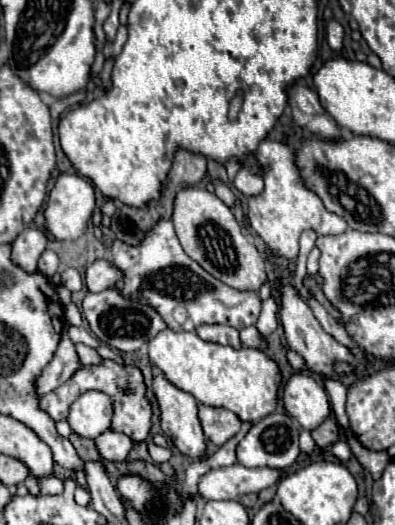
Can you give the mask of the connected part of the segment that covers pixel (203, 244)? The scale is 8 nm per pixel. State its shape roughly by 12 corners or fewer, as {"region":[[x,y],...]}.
{"region":[[179,190],[171,218],[185,254],[235,290],[259,292],[265,262],[231,208]]}

